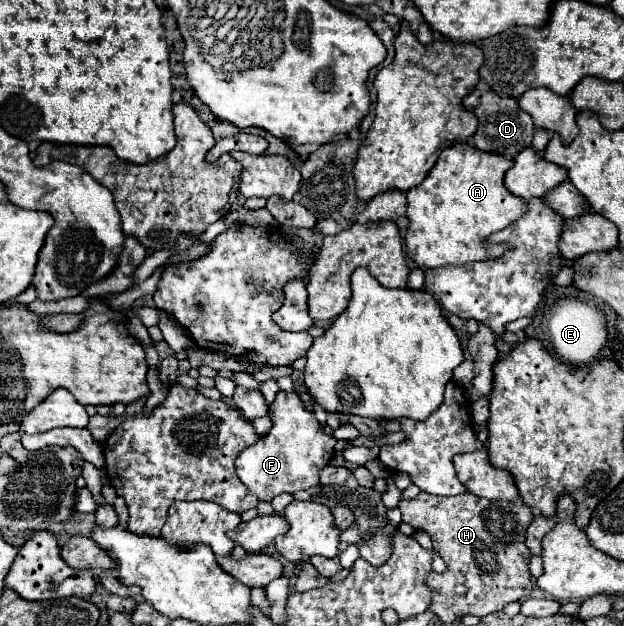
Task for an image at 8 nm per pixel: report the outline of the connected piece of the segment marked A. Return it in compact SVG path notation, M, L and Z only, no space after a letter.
M453 144L445 148L437 160L437 164L429 170L427 178L411 188L407 192L407 218L409 218L409 228L405 234L405 246L407 246L407 256L421 268L439 268L445 264L467 264L467 262L477 262L477 260L495 260L501 254L507 252L507 246L499 244L487 244L487 238L515 222L519 216L527 212L525 200L519 196L511 194L505 184L505 172L513 166L513 160L507 156L499 154L487 154L479 152L469 144Z

